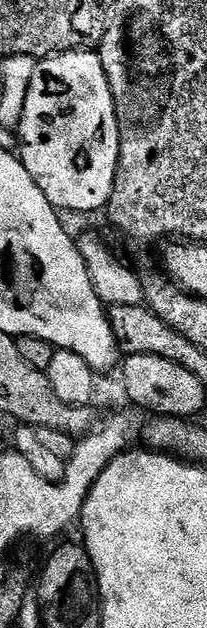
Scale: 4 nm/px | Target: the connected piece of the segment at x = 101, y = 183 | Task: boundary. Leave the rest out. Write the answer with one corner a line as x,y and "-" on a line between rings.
91,49
66,51
63,55
40,59
32,67
35,68
29,71
23,114
17,119
17,139
21,147
23,143
21,158
25,169
35,178
41,193
45,193
47,200
60,212
102,212
113,193
119,164
119,122
99,56

